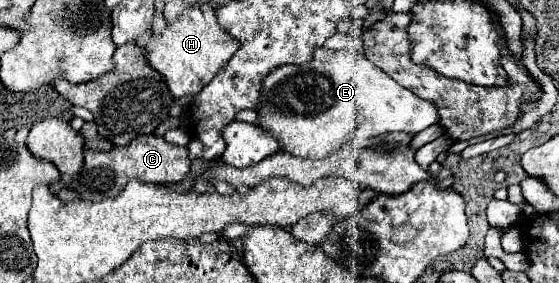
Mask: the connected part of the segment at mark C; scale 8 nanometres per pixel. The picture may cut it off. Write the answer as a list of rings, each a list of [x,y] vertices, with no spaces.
[[[143,134],[131,140],[125,148],[113,148],[109,152],[99,150],[85,150],[85,164],[83,172],[71,184],[73,190],[79,192],[83,200],[103,200],[115,198],[129,180],[137,178],[147,184],[175,184],[181,182],[191,170],[189,150],[185,146],[175,146],[165,142],[163,136]]]

